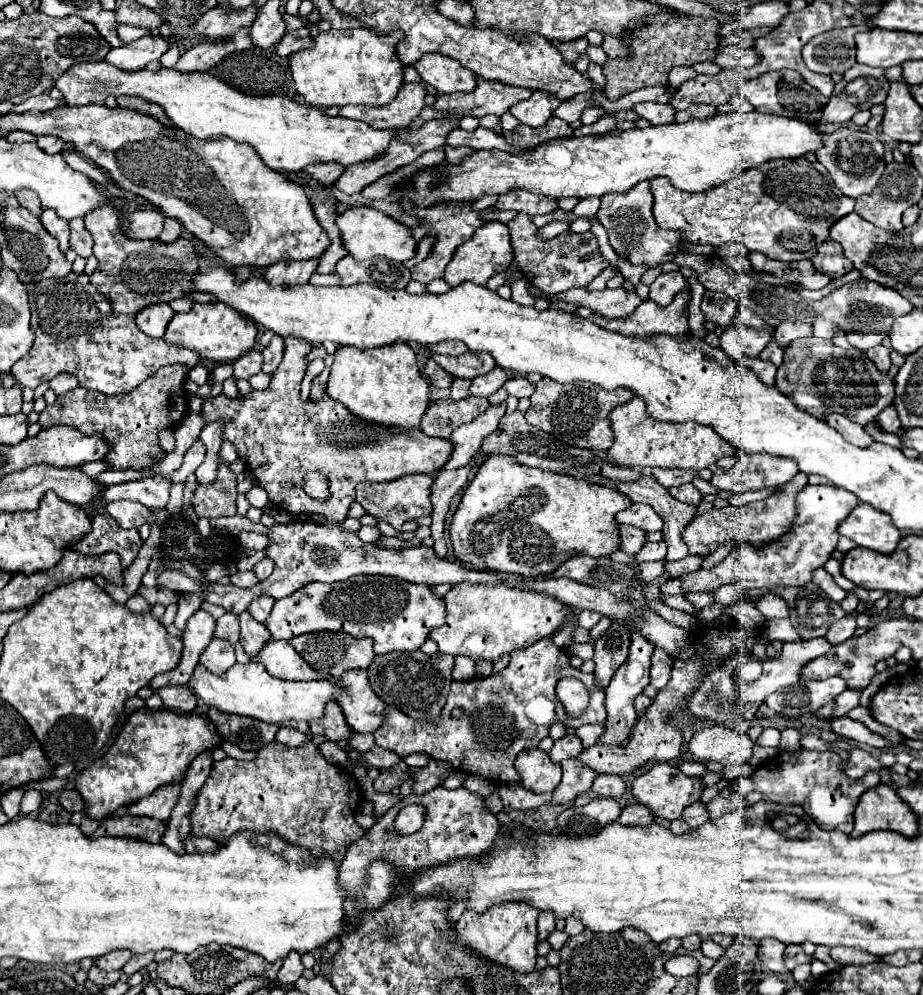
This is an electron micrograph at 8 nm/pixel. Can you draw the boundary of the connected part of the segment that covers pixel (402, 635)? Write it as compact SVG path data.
M351 576L345 582L333 582L333 584L321 584L313 582L307 584L305 588L293 592L287 598L281 598L275 602L273 612L265 626L271 632L273 640L291 640L299 634L307 632L323 632L323 630L333 630L333 632L347 632L353 638L373 638L375 640L375 654L387 654L387 652L413 652L417 650L429 636L429 632L435 626L441 626L445 622L445 604L441 598L435 598L431 592L431 586L425 584L411 584L399 578L389 578L389 576Z

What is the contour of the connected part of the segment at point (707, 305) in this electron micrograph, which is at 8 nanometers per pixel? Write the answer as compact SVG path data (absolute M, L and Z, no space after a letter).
M707 290L705 296L703 296L701 310L703 310L707 320L715 322L717 326L727 328L727 326L731 326L735 322L739 306L727 294L723 294L723 292L709 292Z

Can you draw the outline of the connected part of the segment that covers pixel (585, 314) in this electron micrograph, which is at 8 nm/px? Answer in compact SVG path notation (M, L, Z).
M685 288L683 292L679 292L673 302L669 306L659 306L653 300L645 300L637 306L635 312L631 312L627 318L621 320L605 320L603 316L597 316L593 310L589 308L577 308L575 316L579 318L587 318L593 324L605 328L605 330L613 330L613 332L621 332L621 334L629 334L633 338L649 338L649 336L657 336L657 334L669 334L669 336L685 336L689 334L689 326L687 326L687 318L689 318L689 302L691 302L691 290Z

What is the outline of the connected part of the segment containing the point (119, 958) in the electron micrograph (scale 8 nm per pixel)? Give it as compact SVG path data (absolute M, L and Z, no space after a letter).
M113 950L113 952L105 954L105 956L99 956L99 958L95 960L95 966L99 966L99 968L105 970L105 972L121 970L121 968L127 964L127 960L131 958L131 954L133 954L133 952L129 952L129 950Z

